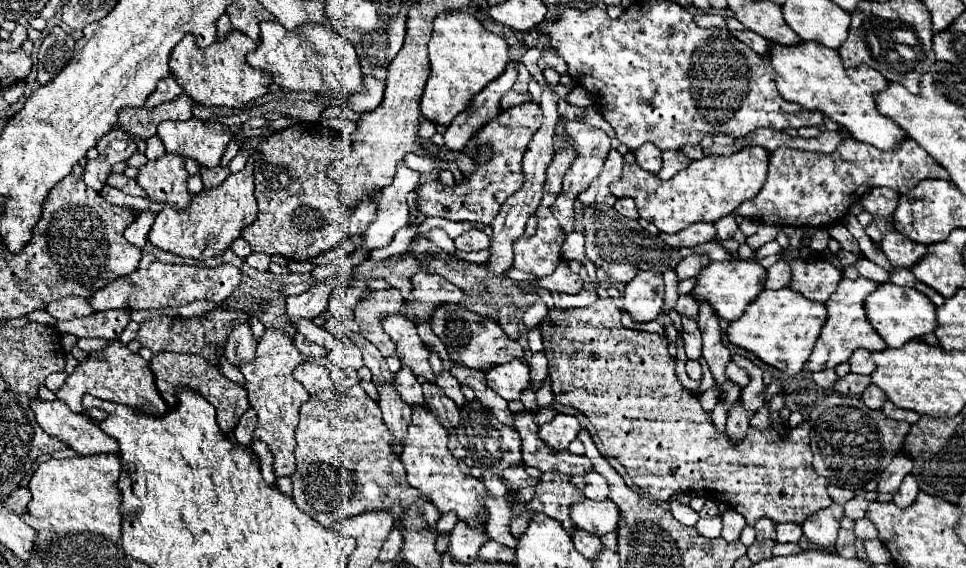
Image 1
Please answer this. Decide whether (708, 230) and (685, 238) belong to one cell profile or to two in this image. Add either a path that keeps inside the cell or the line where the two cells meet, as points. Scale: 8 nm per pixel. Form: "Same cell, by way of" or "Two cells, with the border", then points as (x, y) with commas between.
Same cell, by way of (704, 234)

